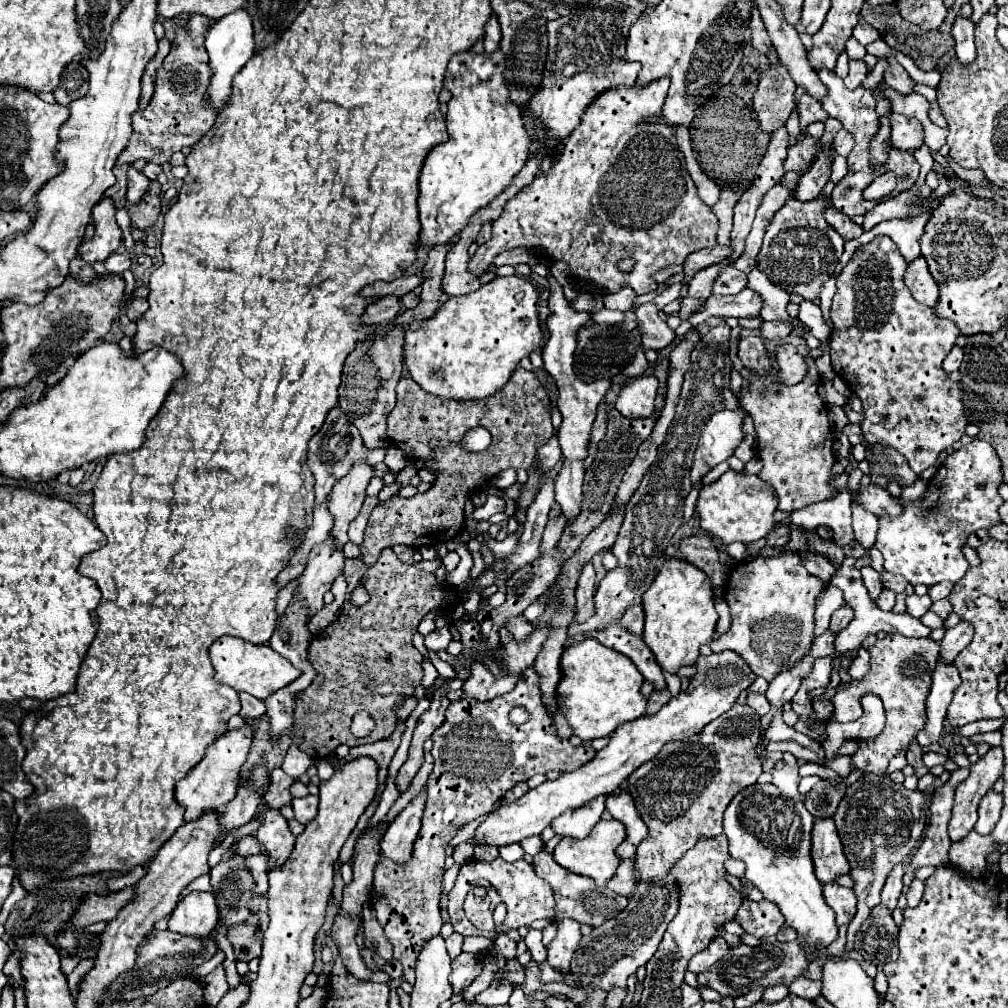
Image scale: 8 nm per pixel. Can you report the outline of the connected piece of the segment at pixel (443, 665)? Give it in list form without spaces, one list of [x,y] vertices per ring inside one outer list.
[[[428,649],[428,652],[429,658],[439,675],[445,679],[454,679],[455,672],[453,668],[447,662],[441,660],[434,651]]]

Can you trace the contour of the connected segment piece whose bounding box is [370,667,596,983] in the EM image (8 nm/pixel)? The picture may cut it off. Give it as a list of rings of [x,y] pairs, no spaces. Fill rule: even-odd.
[[[534,667],[522,671],[514,689],[488,703],[478,703],[470,695],[462,693],[456,701],[450,701],[446,709],[444,723],[432,733],[434,749],[434,769],[428,777],[428,801],[422,817],[422,829],[414,841],[412,859],[406,863],[396,863],[378,857],[374,869],[374,891],[372,907],[376,907],[376,917],[386,931],[388,941],[394,947],[394,959],[404,967],[404,979],[414,983],[414,967],[426,941],[440,933],[440,889],[444,875],[446,847],[460,827],[488,813],[496,801],[500,801],[506,791],[516,783],[528,781],[536,773],[548,771],[572,771],[588,763],[596,751],[590,745],[574,747],[568,739],[556,735],[554,721],[550,719],[546,705],[542,703],[540,677]],[[512,707],[526,707],[530,721],[514,727],[508,721]]]

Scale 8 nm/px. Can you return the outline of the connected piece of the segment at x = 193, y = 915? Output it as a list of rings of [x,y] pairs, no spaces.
[[[192,891],[184,897],[172,911],[168,919],[168,929],[172,933],[188,935],[194,939],[208,939],[218,923],[218,907],[210,893]]]

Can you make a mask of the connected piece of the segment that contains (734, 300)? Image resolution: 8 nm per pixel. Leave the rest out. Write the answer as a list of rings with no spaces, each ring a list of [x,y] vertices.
[[[748,287],[738,295],[710,295],[704,303],[704,309],[690,317],[690,323],[698,327],[710,317],[758,317],[762,301]]]

